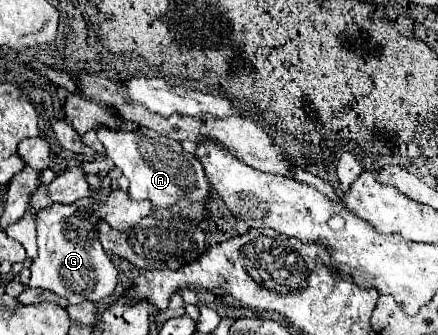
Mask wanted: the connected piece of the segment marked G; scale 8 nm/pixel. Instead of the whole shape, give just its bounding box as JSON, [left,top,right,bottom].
[29,198,117,304]

